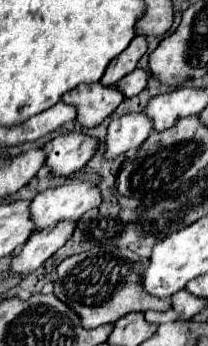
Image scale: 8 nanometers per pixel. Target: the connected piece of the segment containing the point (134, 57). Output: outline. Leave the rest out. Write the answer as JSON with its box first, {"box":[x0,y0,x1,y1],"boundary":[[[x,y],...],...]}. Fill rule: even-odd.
{"box":[101,36,147,86],"boundary":[[[135,36],[133,42],[117,58],[111,60],[111,64],[107,66],[107,70],[101,78],[101,84],[115,86],[125,74],[129,74],[137,68],[137,62],[145,54],[145,50],[147,50],[147,40],[143,36]]]}

